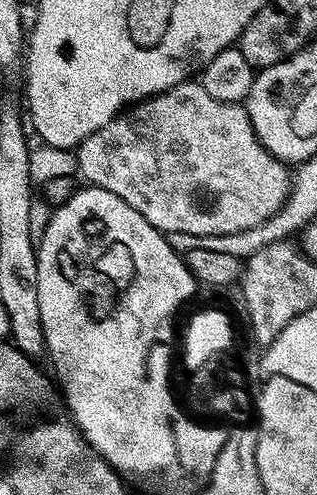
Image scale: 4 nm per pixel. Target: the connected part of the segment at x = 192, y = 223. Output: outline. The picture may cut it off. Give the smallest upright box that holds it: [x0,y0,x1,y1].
[78,81,294,235]

